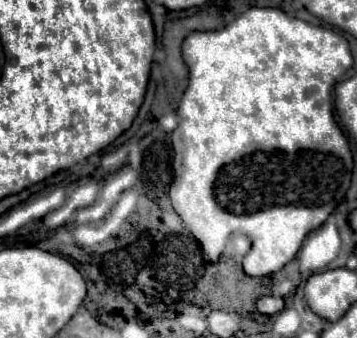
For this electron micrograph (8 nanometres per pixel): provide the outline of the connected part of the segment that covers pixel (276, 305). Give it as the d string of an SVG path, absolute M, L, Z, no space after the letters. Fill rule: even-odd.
M271 295L261 297L261 299L257 301L257 309L259 309L259 313L263 313L263 315L275 315L275 313L279 313L283 307L285 307L285 301L279 299L279 297L271 297Z

